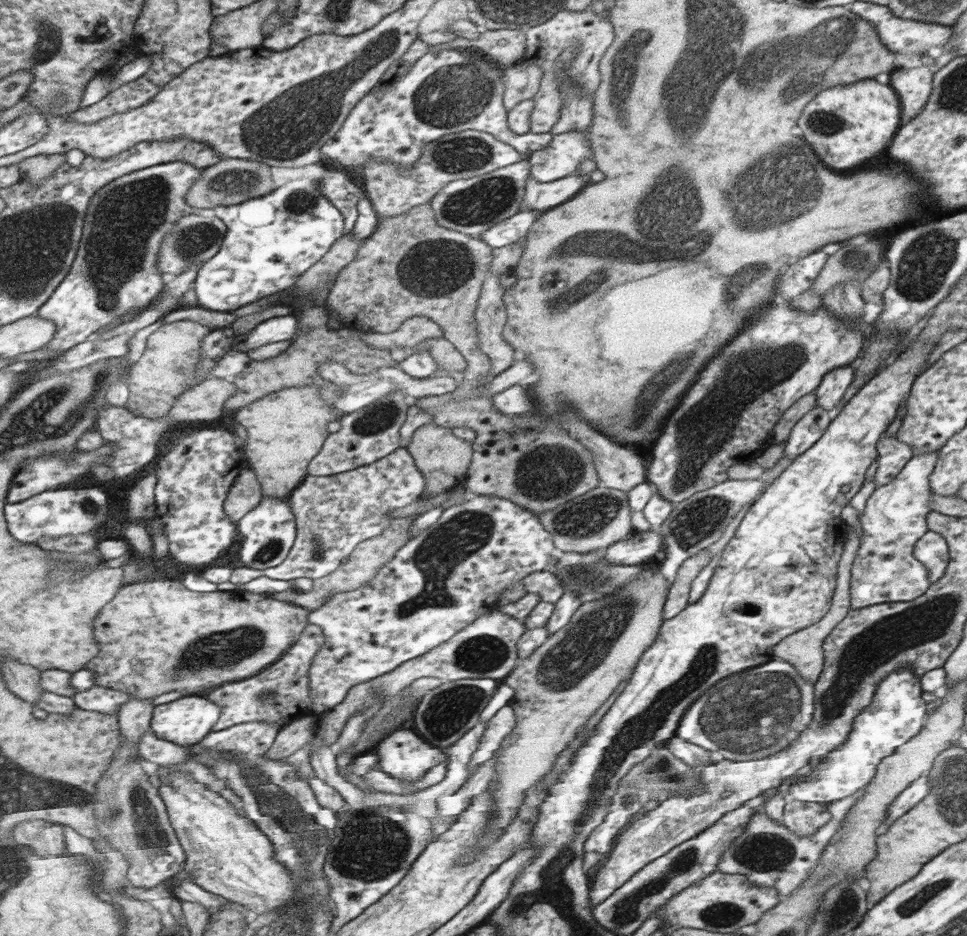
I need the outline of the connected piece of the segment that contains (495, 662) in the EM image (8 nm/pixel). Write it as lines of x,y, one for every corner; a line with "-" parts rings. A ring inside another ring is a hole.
499,610
489,612
487,616
477,618
471,626
467,626
465,630
461,630
459,634
455,634
451,640
447,640
445,644
441,644
439,648
395,668
395,672
391,672
389,676
379,676
379,680
371,680
369,684
359,684
357,688
351,690
349,698
339,704
337,708
333,708
331,712
319,714
319,722
315,728
315,736
317,732
323,732
323,736
327,740
331,740
335,746
339,742
339,736
343,736
343,730
347,728
347,722
351,720
351,716
355,716
363,706
371,704
371,694
379,692
379,694
387,694
389,698
395,696
397,692
401,692
403,688
407,688
411,682
415,682
417,678
437,678
437,680
445,680
445,682
455,682
455,680
495,680
495,682
505,682
511,672
515,672
517,666
517,640
525,634
525,624
519,622
517,618
511,618
507,614
501,614

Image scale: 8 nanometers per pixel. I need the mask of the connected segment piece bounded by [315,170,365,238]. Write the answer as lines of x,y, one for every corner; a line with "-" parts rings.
325,172
317,182
319,192
329,198
341,212
343,218
347,218
347,226
343,230
343,238
353,234
357,220
359,220
359,200
365,196
365,192
359,190
359,186
345,174
345,172

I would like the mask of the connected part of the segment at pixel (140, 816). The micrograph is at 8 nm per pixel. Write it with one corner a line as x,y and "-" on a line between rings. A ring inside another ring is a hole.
133,698
127,706
119,708
119,720
123,734
127,736
127,744
107,776
97,784
99,794
95,800
99,828
113,842
113,846
119,846
123,852
129,854
131,870
135,870
131,882
133,886
137,886
137,890
151,890
159,888
159,884
167,884
179,872
187,870
189,858
187,848
183,848
183,840
179,840
179,834
171,822
169,806
161,798
159,788
155,788
147,780
147,774
141,770
139,762
133,762
135,754
141,752
139,746
143,734
147,734
153,726
155,708
157,706
151,698

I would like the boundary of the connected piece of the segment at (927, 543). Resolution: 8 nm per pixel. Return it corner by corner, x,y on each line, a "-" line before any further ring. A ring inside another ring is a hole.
927,532
923,536
923,540
917,540
913,556
919,562
923,562
925,568
929,568
929,578
933,584
933,582
943,578
943,572
947,570
947,564
949,564
947,540
935,532

